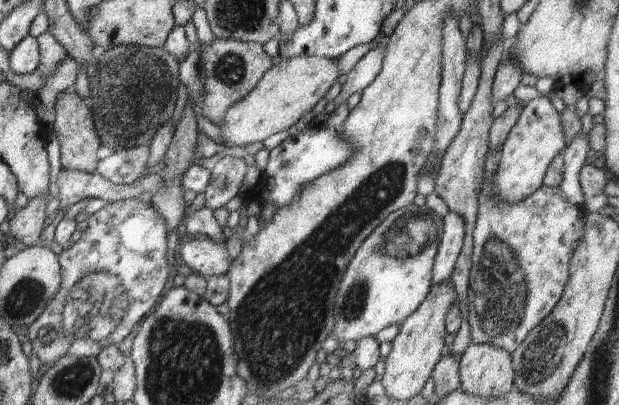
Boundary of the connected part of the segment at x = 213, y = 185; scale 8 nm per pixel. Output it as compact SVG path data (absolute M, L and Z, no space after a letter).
M224 156L211 171L211 177L205 186L204 200L206 208L216 210L226 206L232 198L241 196L242 181L246 176L247 165L244 159Z

